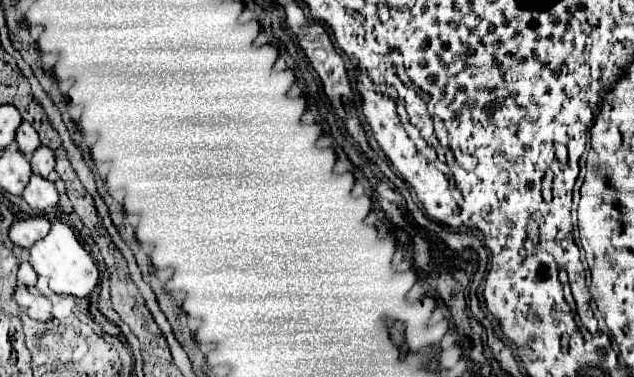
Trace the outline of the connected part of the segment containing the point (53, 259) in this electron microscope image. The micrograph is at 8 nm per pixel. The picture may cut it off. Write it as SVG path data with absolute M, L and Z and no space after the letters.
M52 222L46 238L42 238L42 240L34 242L34 246L30 246L30 264L38 276L48 280L50 290L54 290L56 294L74 294L74 296L84 298L98 284L98 268L96 268L94 260L78 244L72 228L62 222Z

